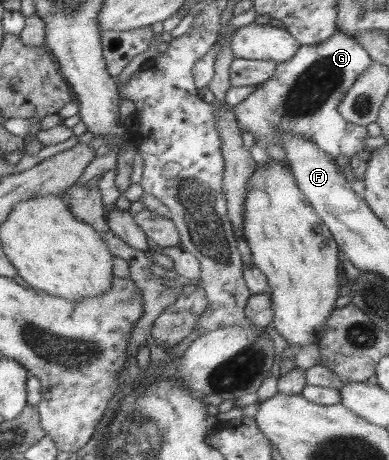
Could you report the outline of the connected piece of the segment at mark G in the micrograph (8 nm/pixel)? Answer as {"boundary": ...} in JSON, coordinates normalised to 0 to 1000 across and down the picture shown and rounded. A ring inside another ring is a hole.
{"boundary":[[[877,65],[835,91],[771,98],[743,130],[712,139],[686,178],[602,230],[604,265],[622,287],[648,291],[666,322],[684,324],[697,315],[728,322],[728,296],[753,289],[753,296],[805,309],[861,357],[877,339],[900,354],[913,335],[941,322],[936,307],[946,300],[946,285],[941,276],[889,265],[866,233],[956,133],[946,113]]]}

